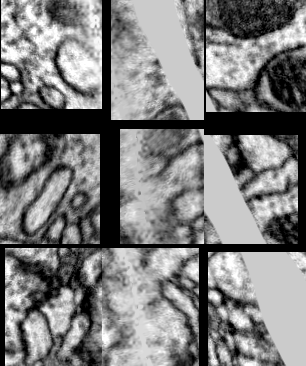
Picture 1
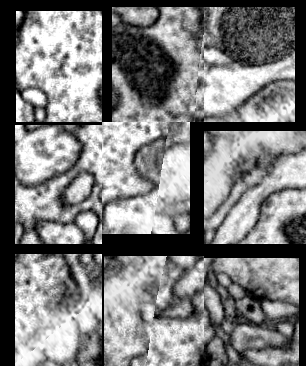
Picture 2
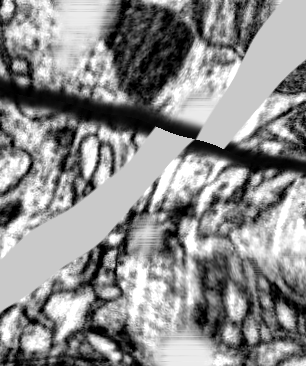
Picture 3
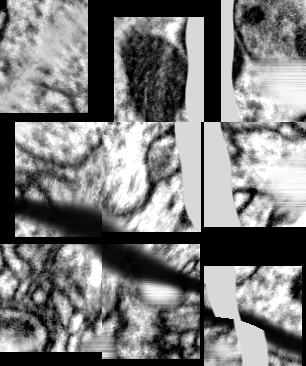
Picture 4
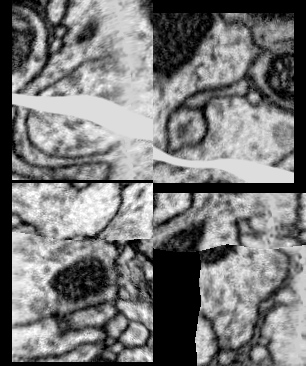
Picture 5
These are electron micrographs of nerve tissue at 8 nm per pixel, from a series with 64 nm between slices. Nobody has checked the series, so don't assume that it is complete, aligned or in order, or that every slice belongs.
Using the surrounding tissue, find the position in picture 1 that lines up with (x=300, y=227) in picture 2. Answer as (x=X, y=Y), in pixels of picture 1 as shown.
(x=289, y=229)

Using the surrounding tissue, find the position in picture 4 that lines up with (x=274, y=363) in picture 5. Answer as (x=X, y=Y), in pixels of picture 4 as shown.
(x=52, y=315)

